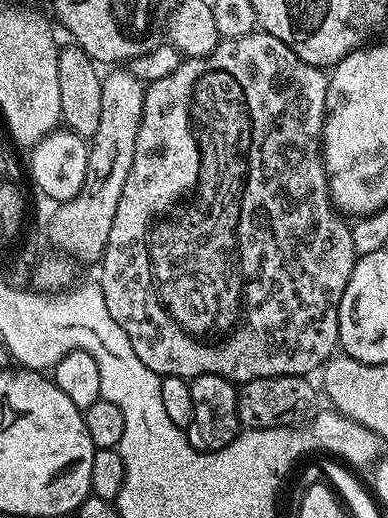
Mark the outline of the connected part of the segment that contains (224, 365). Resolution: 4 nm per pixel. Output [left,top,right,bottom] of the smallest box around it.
[100,41,356,385]

